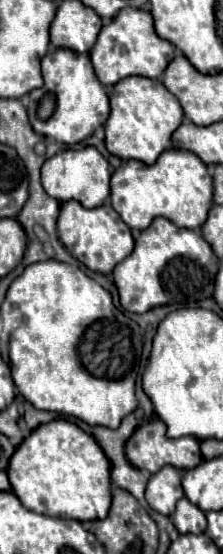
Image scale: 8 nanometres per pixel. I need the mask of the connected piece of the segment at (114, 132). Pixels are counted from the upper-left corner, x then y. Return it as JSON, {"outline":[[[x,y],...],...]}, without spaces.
{"outline":[[[125,78],[111,92],[111,116],[105,122],[107,150],[123,160],[139,160],[153,164],[171,144],[171,134],[183,120],[179,100],[159,82],[151,78]]]}

